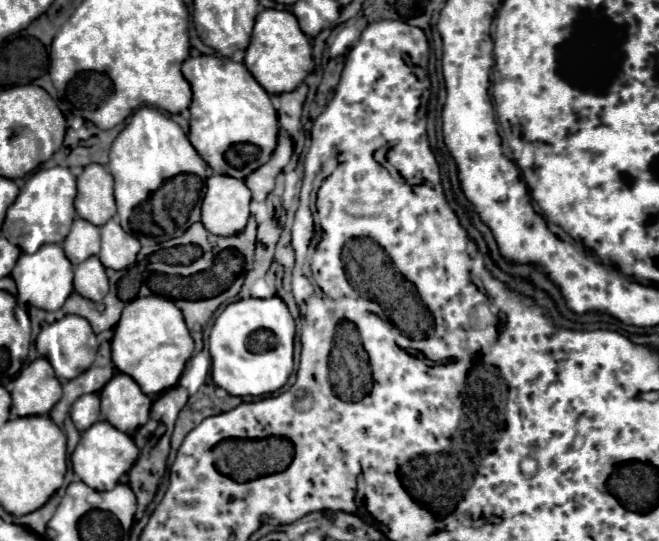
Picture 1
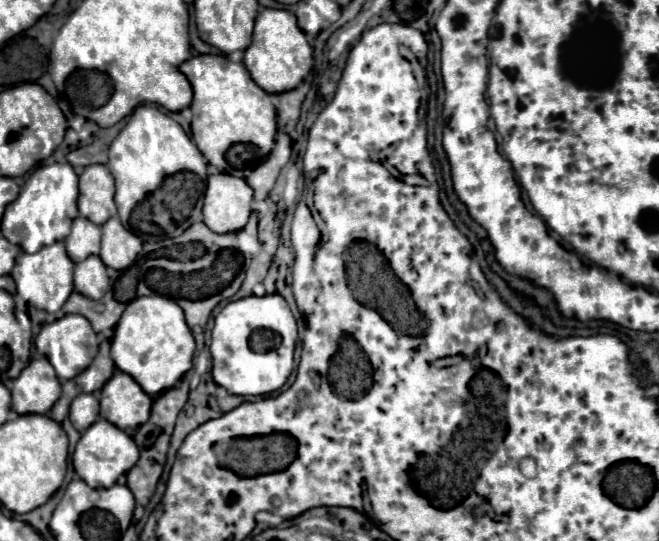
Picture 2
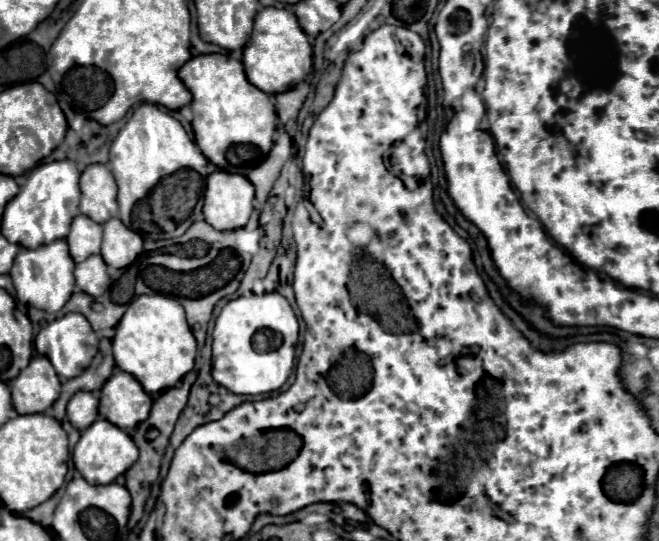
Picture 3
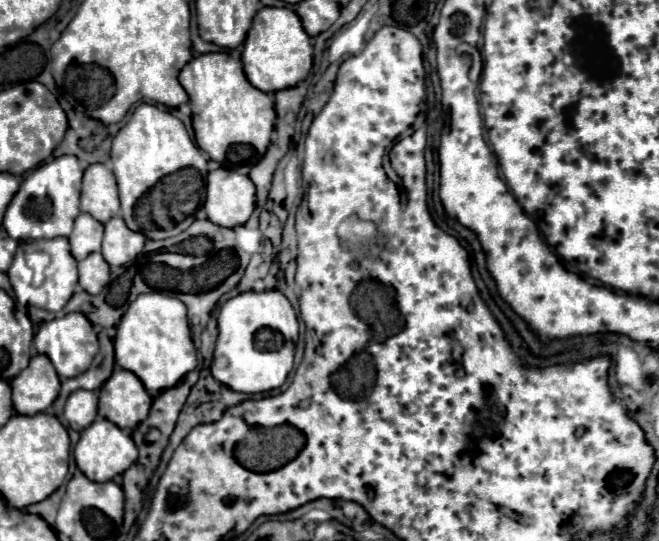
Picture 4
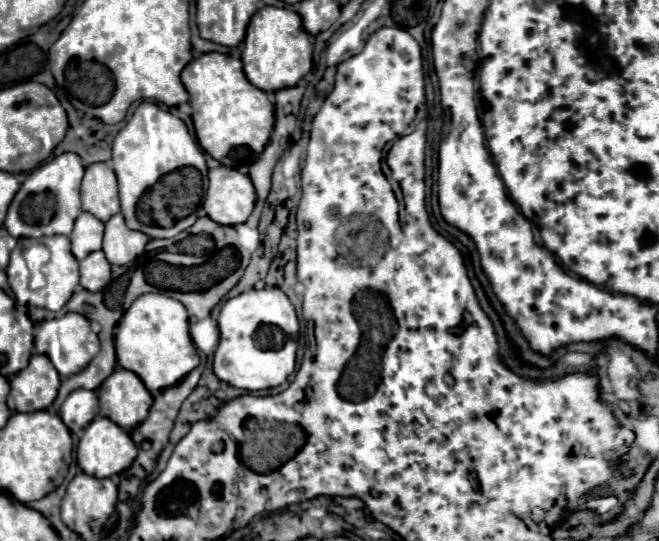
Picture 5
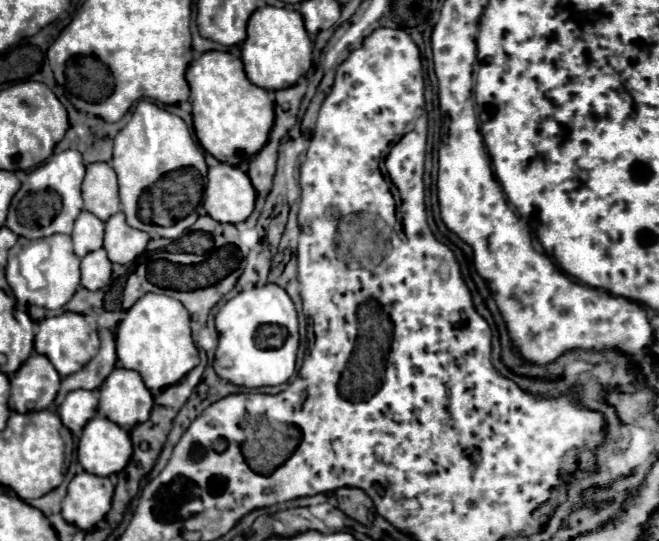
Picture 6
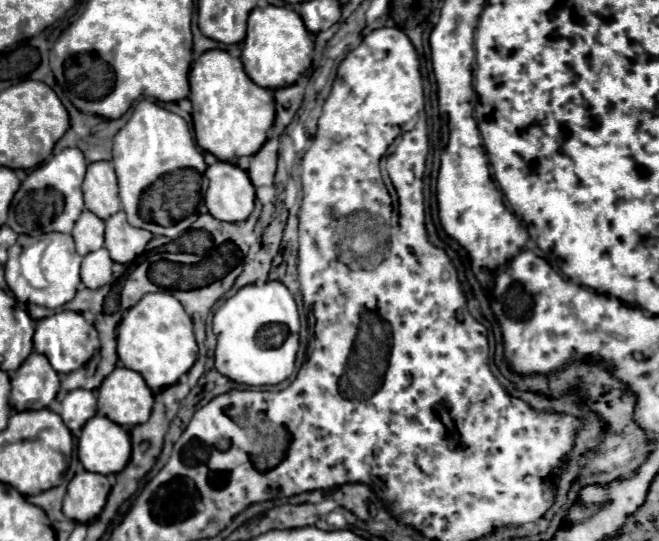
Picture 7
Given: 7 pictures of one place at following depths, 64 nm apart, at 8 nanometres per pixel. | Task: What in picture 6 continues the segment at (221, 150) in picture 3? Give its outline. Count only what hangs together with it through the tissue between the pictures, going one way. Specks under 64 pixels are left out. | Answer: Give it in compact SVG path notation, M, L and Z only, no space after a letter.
M228 52L202 54L188 66L186 80L190 86L194 135L206 152L232 166L260 152L274 124L275 92L248 82L242 60Z

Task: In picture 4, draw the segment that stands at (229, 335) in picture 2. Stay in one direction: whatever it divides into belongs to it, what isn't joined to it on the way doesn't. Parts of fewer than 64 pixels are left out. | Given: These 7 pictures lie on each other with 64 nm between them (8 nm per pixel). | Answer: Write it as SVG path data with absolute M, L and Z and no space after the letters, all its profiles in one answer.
M278 290L244 292L230 298L218 316L218 340L214 348L212 376L246 394L280 388L294 368L294 348L298 340L298 318L288 298Z

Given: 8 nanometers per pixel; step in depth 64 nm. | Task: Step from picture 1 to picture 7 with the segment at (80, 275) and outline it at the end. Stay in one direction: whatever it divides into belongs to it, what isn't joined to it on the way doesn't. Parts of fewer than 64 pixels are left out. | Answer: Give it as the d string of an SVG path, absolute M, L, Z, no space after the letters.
M106 248L90 252L82 260L82 282L86 288L102 288L112 284L112 258L108 256Z

